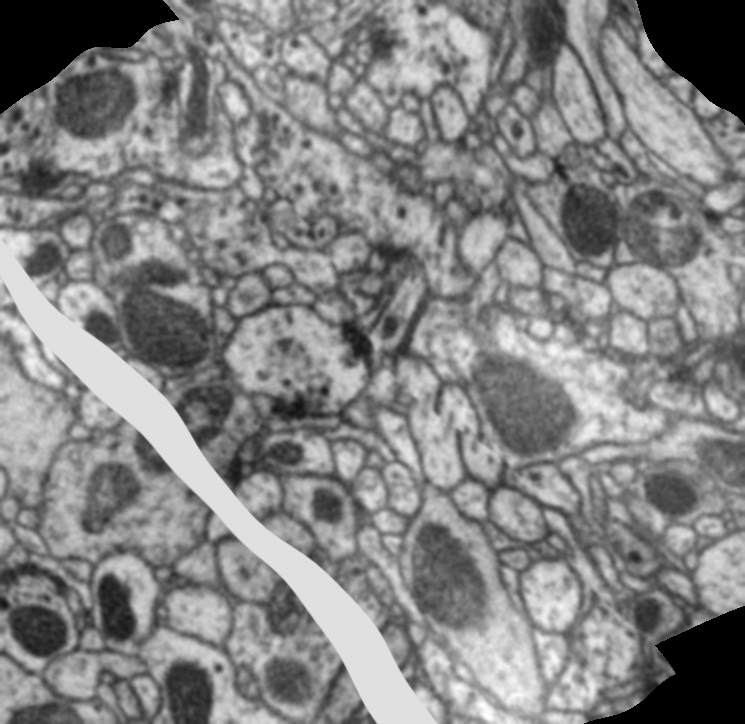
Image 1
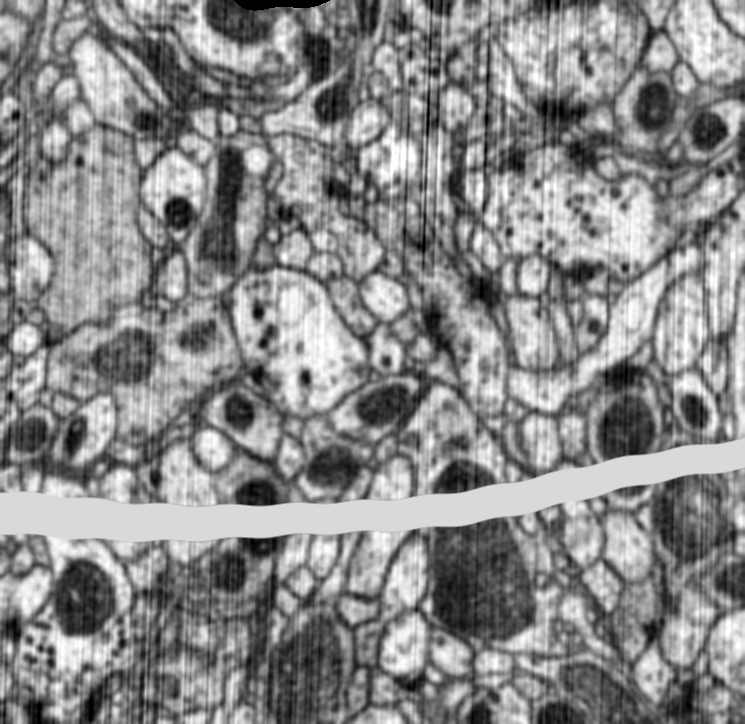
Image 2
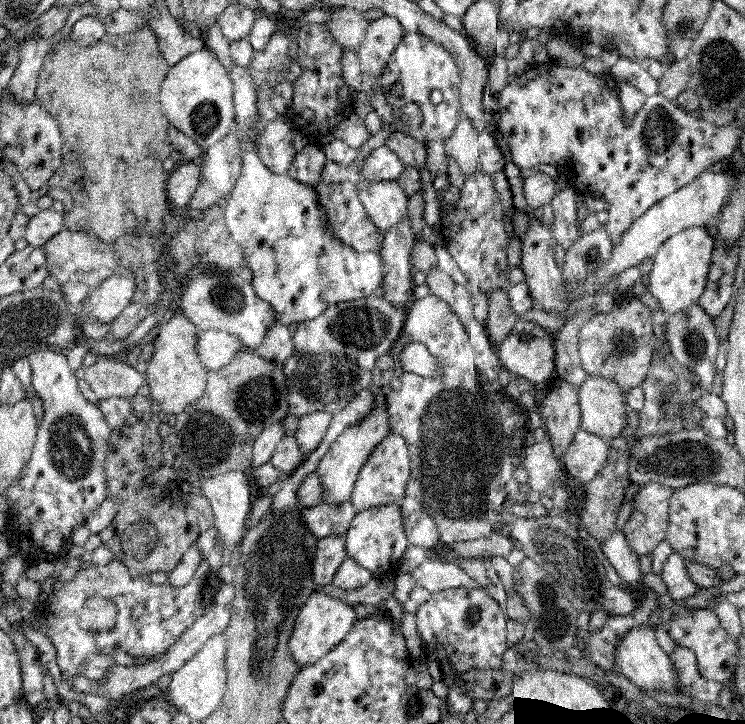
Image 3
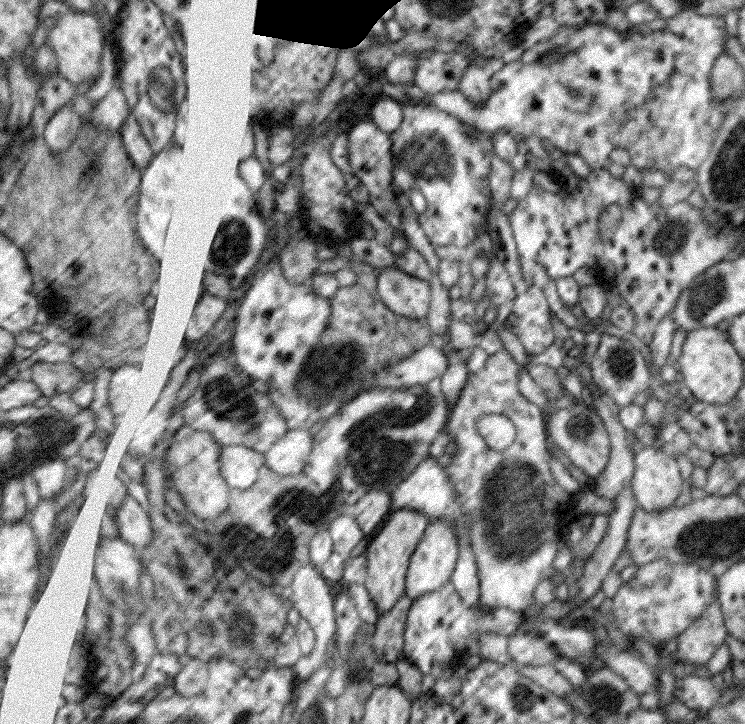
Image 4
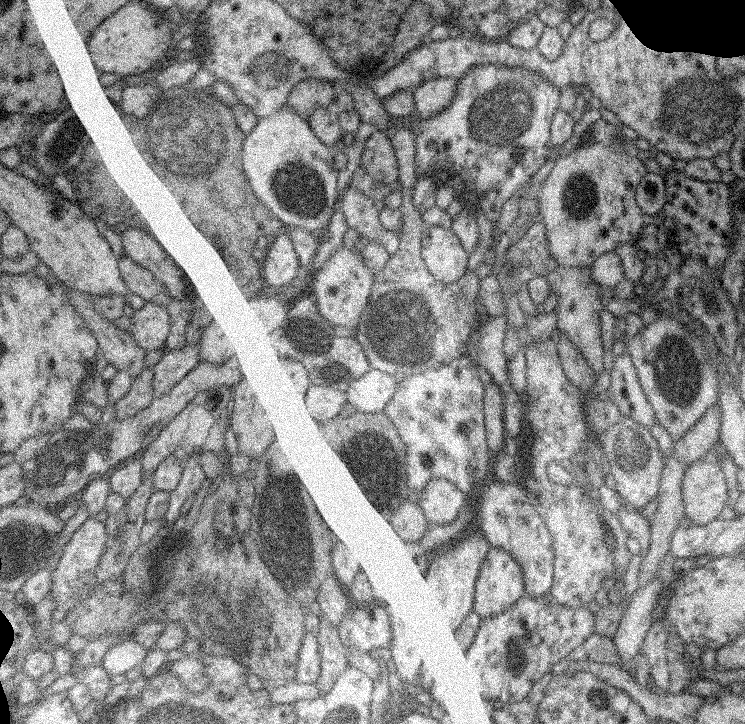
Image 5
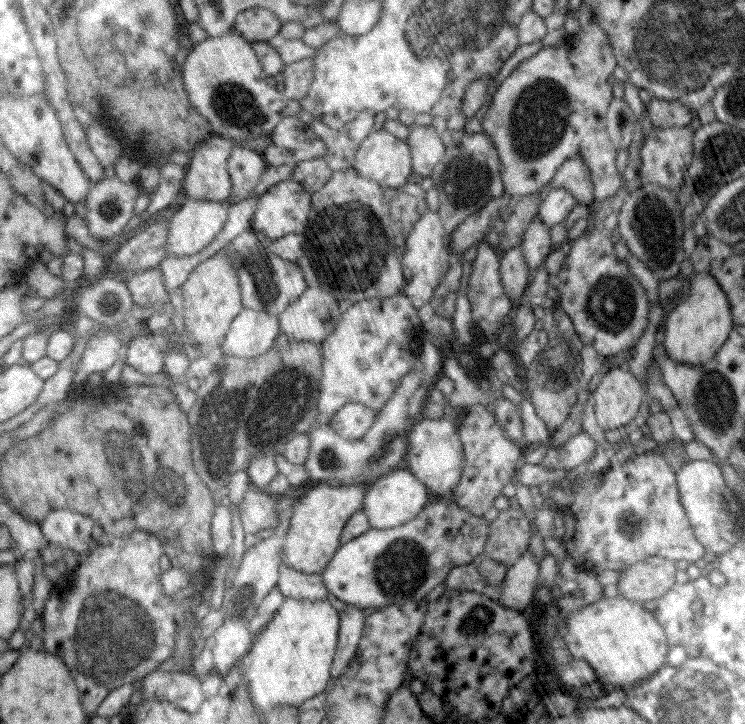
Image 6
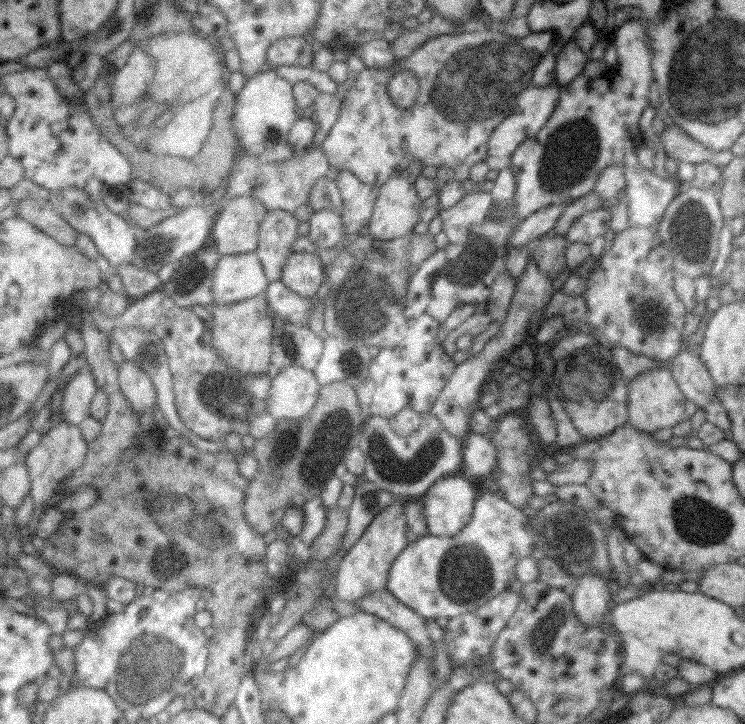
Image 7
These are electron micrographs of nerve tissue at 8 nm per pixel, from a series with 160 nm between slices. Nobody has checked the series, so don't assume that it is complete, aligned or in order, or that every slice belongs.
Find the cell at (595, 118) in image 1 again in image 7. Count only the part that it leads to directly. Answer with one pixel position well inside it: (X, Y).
(737, 340)

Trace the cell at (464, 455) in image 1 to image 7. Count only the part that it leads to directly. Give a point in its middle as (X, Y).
(447, 507)

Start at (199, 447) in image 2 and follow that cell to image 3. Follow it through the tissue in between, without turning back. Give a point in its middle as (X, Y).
(216, 349)

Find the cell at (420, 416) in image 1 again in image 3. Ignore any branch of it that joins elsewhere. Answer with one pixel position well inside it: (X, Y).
(341, 465)

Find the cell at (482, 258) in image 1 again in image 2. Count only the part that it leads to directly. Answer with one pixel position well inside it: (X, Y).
(633, 319)

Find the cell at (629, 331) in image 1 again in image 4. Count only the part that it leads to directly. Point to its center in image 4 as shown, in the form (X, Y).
(721, 532)

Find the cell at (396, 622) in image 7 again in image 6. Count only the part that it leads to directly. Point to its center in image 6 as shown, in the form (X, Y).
(292, 584)

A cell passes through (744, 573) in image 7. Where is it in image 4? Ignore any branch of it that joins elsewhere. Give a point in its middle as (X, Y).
(700, 644)

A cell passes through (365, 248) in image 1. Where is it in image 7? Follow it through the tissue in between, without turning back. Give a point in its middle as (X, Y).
(397, 212)

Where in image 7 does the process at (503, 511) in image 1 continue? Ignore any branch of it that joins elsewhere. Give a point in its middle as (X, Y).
(441, 576)

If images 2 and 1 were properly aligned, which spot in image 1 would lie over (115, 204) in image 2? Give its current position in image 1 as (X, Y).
(15, 374)

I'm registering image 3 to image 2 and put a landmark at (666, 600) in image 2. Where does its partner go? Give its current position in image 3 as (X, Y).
(636, 474)

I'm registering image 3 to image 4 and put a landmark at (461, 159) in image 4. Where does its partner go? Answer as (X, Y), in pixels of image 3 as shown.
(462, 64)

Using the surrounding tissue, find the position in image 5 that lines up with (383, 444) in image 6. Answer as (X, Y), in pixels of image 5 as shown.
(485, 523)

